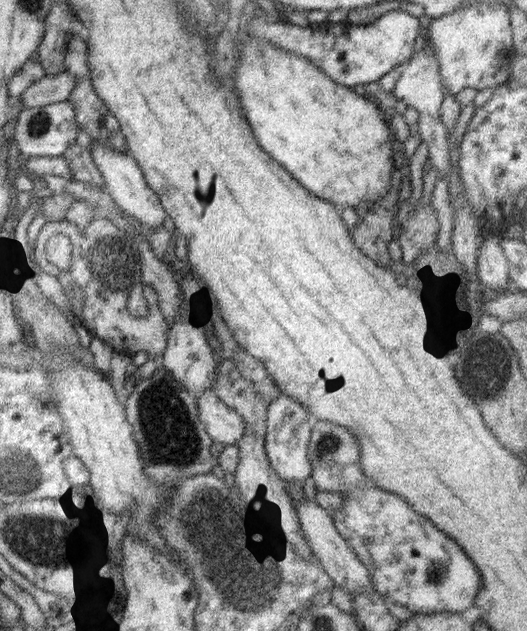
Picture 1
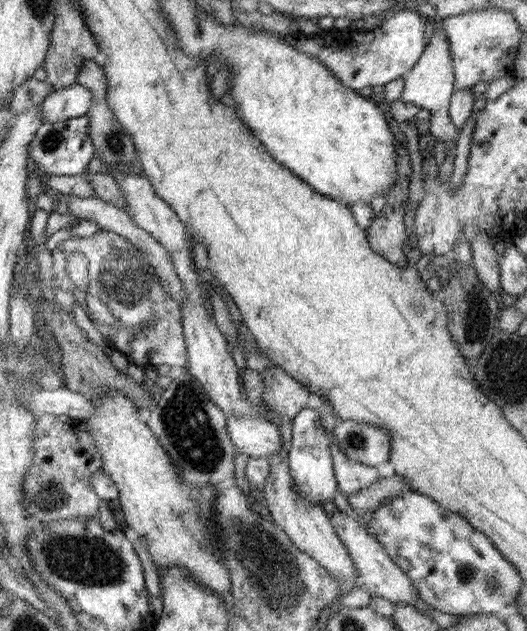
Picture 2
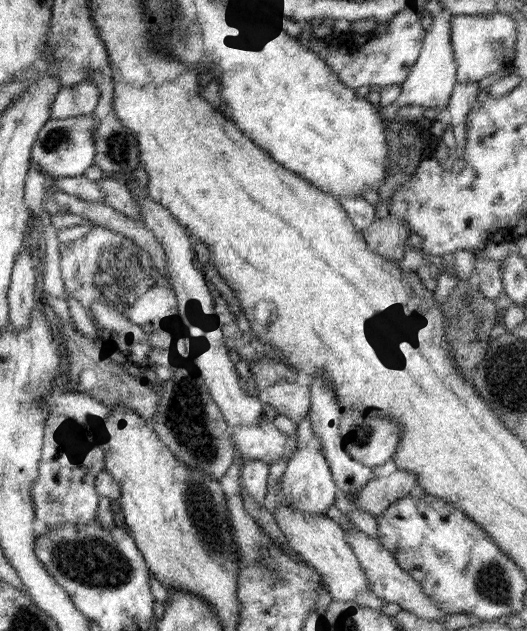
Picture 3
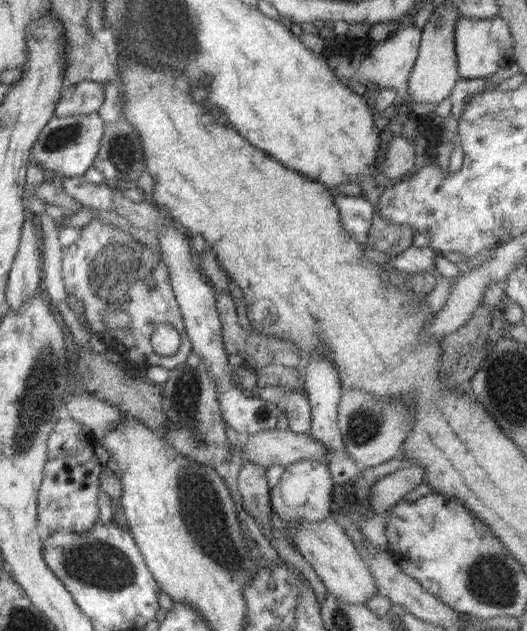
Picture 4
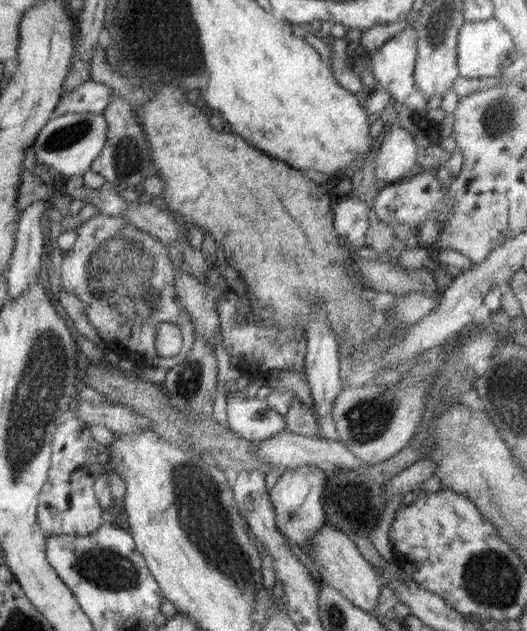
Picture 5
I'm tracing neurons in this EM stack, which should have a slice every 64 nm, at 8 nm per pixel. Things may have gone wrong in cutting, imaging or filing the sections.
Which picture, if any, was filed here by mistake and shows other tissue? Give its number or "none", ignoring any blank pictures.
none

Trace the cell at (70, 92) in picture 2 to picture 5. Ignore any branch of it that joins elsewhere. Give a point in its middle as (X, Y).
(92, 98)

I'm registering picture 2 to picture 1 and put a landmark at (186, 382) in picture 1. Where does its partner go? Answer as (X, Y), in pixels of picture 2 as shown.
(209, 392)

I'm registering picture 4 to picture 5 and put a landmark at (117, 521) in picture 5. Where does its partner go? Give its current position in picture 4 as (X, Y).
(117, 521)

